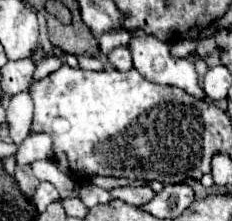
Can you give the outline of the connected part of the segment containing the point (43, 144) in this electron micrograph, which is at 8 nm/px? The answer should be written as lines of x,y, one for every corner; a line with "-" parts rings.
30,134
16,152
16,164
24,166
34,160
50,158
50,134

